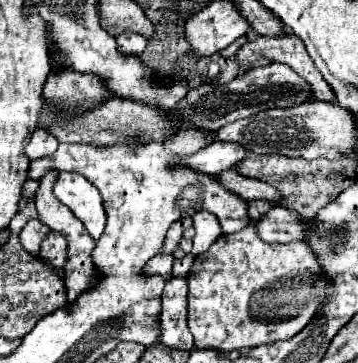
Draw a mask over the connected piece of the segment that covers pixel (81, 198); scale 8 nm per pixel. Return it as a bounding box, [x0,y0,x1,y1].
[54,172,106,240]

